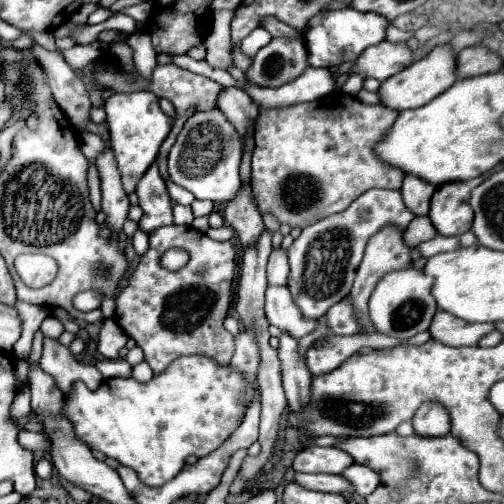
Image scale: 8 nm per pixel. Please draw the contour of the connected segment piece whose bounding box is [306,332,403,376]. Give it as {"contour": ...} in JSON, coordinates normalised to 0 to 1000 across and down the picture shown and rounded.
{"contour":[[[738,661],[696,667],[653,669],[637,687],[619,685],[607,702],[607,726],[619,746],[639,746],[671,730],[683,714],[690,714],[710,690],[760,692],[782,688],[800,675],[778,667]]]}

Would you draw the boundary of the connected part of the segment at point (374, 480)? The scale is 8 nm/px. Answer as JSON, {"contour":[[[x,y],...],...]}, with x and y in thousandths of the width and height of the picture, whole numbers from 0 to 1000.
{"contour":[[[698,921],[698,929],[687,929],[679,944],[690,944],[690,952],[698,952],[698,960],[706,960],[706,980],[714,980],[714,984],[738,980],[746,972],[746,964],[754,960],[750,937],[742,937],[730,925],[718,925],[718,921]]]}

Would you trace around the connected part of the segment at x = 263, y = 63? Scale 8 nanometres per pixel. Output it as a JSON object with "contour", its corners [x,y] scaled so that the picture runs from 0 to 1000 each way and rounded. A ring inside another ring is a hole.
{"contour":[[[595,71],[540,75],[532,91],[512,99],[488,151],[500,167],[552,175],[595,151],[607,131],[607,91]]]}

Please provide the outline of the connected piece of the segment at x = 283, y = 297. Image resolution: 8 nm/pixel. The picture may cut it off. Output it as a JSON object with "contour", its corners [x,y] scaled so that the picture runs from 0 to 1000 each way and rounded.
{"contour":[[[532,571],[528,575],[528,627],[540,647],[575,663],[587,675],[619,663],[631,651],[631,635],[603,631],[587,607],[571,571]]]}

